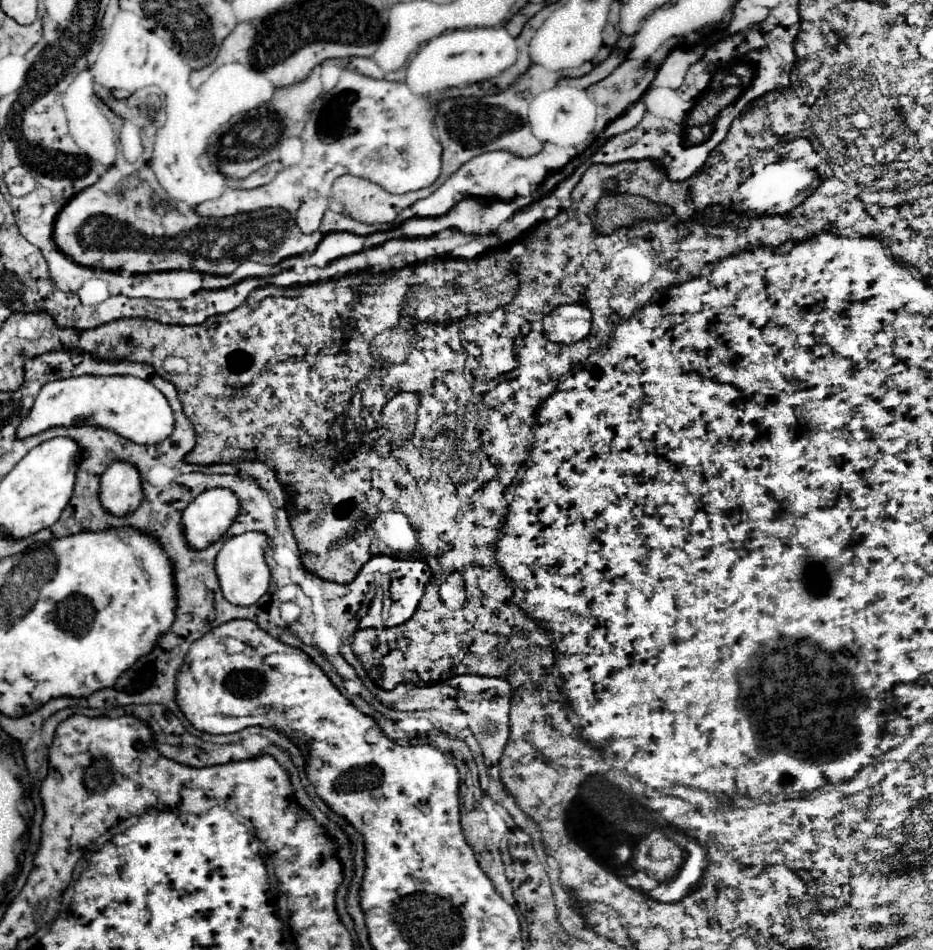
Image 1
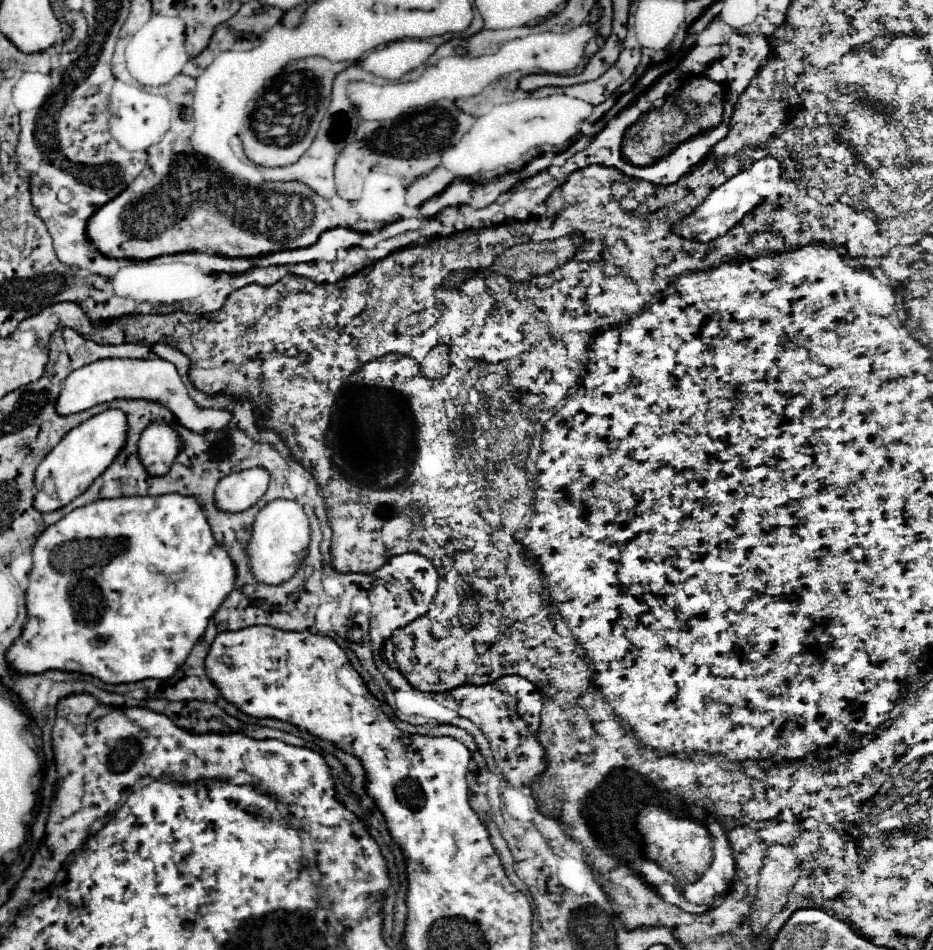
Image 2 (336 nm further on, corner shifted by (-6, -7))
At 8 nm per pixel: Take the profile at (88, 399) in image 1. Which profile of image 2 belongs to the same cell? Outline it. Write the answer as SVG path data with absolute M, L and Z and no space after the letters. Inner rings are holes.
M105 358L105 360L97 360L91 362L83 368L73 370L65 382L63 382L63 390L57 398L55 410L61 416L69 416L69 414L77 414L83 412L87 408L93 408L97 404L103 402L113 402L113 400L147 400L147 402L159 402L165 408L169 408L173 412L173 416L177 418L177 422L197 434L205 434L205 432L217 432L221 430L221 424L227 426L229 422L229 412L225 410L201 410L191 396L187 394L187 388L183 386L177 368L167 362L167 360L119 360L119 358Z

